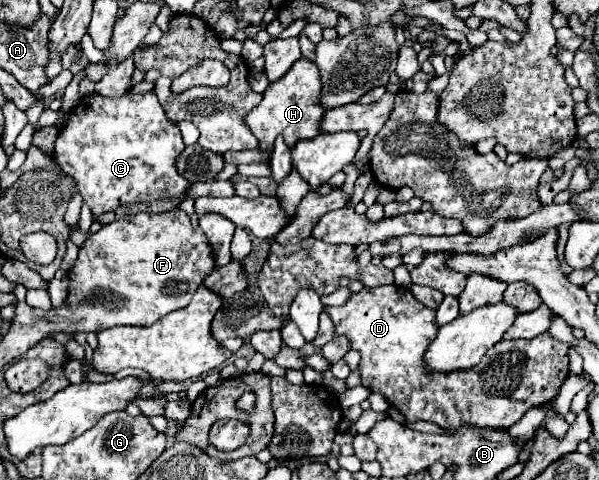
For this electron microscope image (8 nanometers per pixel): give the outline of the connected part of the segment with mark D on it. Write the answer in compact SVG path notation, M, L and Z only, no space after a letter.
M377 286L377 288L363 288L359 294L351 294L347 304L339 308L327 308L337 334L347 336L353 350L361 352L361 376L363 386L373 388L373 392L379 392L387 398L387 402L399 410L407 422L427 420L433 424L439 424L447 430L457 430L459 426L471 426L471 428L495 428L495 430L507 430L513 426L529 408L543 406L551 402L557 394L565 378L569 376L569 360L567 350L569 346L555 340L551 334L539 334L533 340L503 340L487 350L483 362L471 372L433 372L425 366L425 350L431 344L431 340L437 336L437 322L435 322L435 310L419 304L415 296L401 286Z

